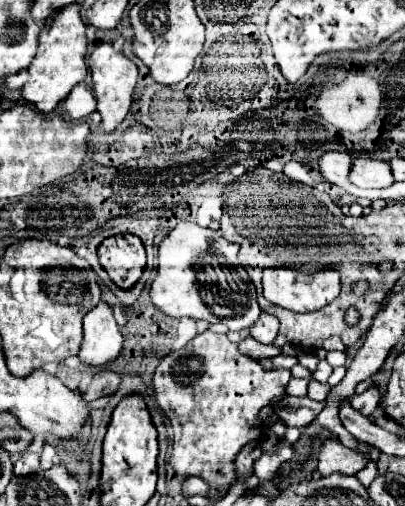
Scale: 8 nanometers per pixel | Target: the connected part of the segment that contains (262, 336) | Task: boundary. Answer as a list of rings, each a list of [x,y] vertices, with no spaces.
[[[261,312],[259,320],[255,322],[255,326],[249,330],[251,336],[261,342],[261,344],[273,344],[275,336],[277,336],[277,330],[279,330],[279,320],[267,312]]]

